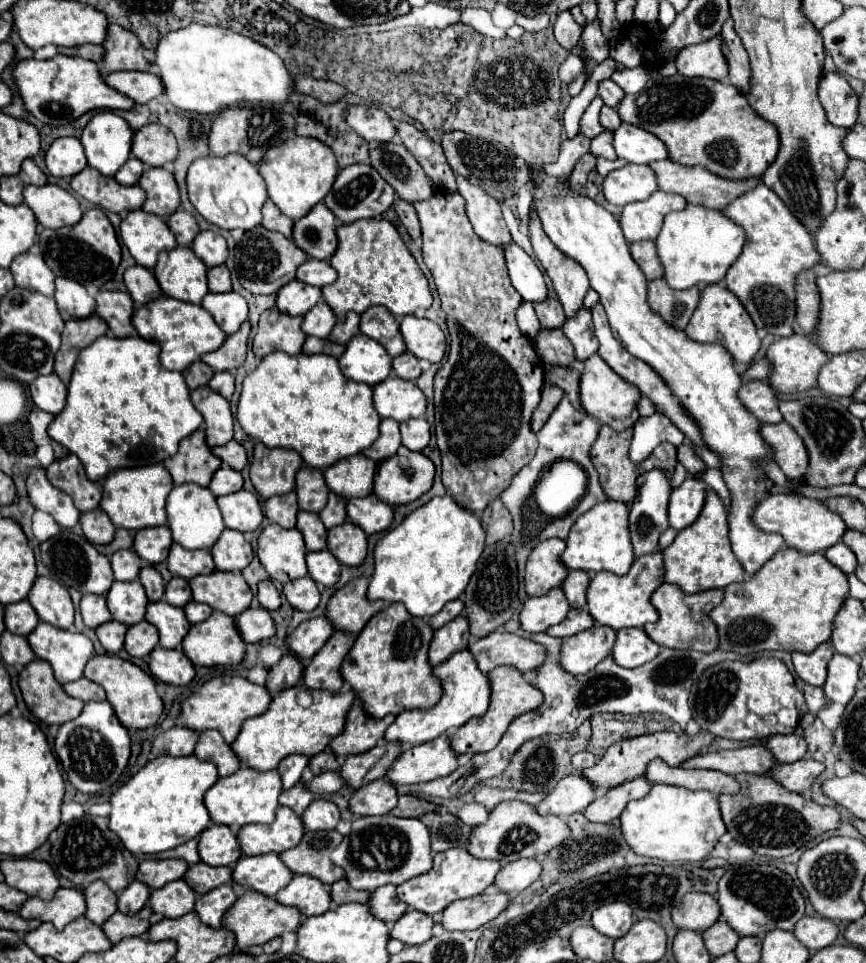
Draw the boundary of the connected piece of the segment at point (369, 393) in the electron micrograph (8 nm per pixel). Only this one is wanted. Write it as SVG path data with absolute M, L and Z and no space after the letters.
M275 351L267 355L261 365L243 379L243 391L237 407L237 421L243 431L267 447L283 447L297 451L307 467L325 471L333 463L363 453L377 437L381 417L373 407L373 389L369 385L351 381L339 371L337 359L331 355L287 355Z

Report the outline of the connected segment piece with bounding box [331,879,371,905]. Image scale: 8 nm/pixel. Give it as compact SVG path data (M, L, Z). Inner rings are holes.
M347 879L335 881L331 885L331 897L335 903L349 903L349 901L357 901L357 903L369 903L371 893L363 893L357 889L351 889L351 885L347 885Z

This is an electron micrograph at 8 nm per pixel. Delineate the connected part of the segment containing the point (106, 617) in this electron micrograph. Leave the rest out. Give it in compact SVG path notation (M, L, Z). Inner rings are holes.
M83 595L79 609L81 609L83 623L91 629L111 621L111 613L107 609L107 601L103 595Z

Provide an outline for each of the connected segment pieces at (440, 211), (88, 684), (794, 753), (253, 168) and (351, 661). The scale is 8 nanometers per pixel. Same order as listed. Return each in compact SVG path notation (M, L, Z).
M437 189L435 197L429 201L415 203L415 211L423 231L423 261L435 279L451 337L449 357L435 375L435 435L443 459L443 483L461 507L481 513L503 493L503 489L507 489L511 479L537 451L537 437L529 423L533 409L541 401L545 367L541 365L533 343L517 327L515 311L523 299L509 281L503 249L487 245L475 235L465 213L463 197L457 191Z
M81 677L79 681L71 681L71 683L63 685L63 689L65 689L65 693L67 693L69 697L81 699L81 701L85 701L85 703L89 703L89 701L103 701L103 699L105 699L103 687L99 687L97 683L89 681L89 679L85 679L85 677Z
M773 735L769 737L767 745L765 745L779 763L793 763L799 761L807 755L807 741L803 741L801 735Z
M233 153L225 157L201 157L195 159L187 171L189 201L209 223L221 229L253 229L261 223L261 207L267 199L267 187L261 179L257 165L251 165L245 157Z
M403 605L383 607L363 627L341 665L341 675L363 701L369 715L381 719L389 713L397 715L405 709L433 707L441 699L443 687L431 673L433 667L427 657L431 637L431 625L419 617L411 617Z

